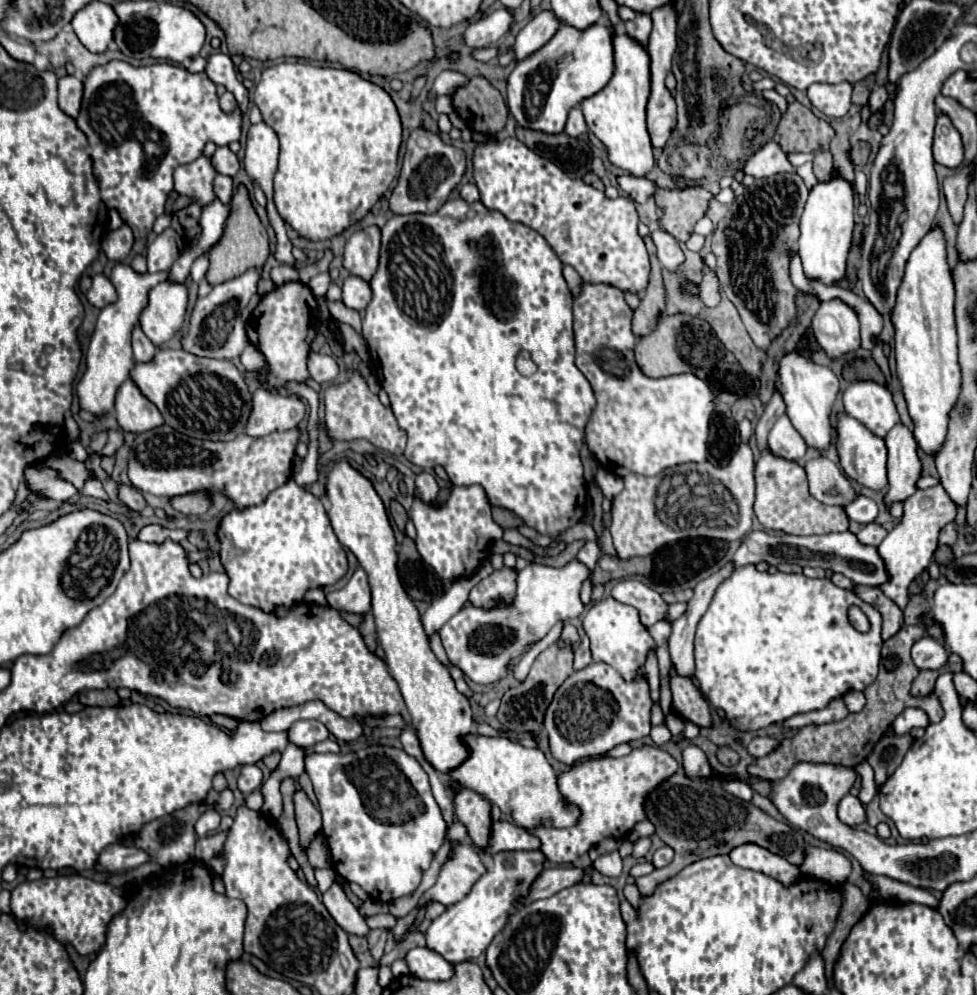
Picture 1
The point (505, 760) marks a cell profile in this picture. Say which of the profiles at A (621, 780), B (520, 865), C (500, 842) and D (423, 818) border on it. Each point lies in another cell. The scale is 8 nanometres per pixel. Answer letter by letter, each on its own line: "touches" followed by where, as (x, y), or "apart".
A: touches (568, 802)
B: apart
C: touches (516, 824)
D: apart

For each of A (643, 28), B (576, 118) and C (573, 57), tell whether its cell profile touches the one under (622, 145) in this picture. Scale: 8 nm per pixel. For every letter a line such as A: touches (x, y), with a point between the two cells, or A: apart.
A: touches (635, 39)
B: touches (584, 118)
C: touches (610, 77)

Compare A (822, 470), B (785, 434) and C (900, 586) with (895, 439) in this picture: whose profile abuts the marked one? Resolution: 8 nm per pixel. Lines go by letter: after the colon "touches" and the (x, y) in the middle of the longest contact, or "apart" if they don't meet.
A: apart
B: apart
C: touches (910, 495)

